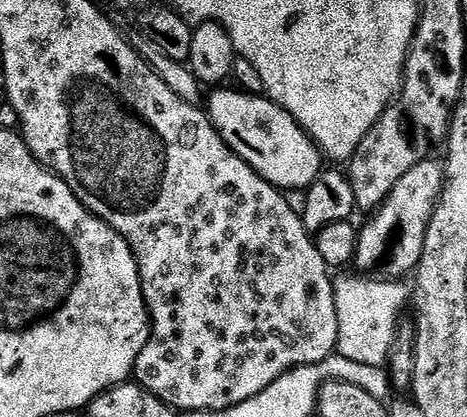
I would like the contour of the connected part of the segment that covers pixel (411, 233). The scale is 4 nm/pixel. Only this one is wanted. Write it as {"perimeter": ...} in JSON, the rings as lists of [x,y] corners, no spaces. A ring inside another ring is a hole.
{"perimeter":[[[433,159],[420,161],[403,179],[395,183],[391,195],[382,203],[380,209],[364,226],[360,226],[357,235],[356,272],[366,277],[378,279],[405,279],[417,268],[423,255],[423,239],[427,239],[427,227],[431,215],[441,198],[445,186],[445,170]]]}

